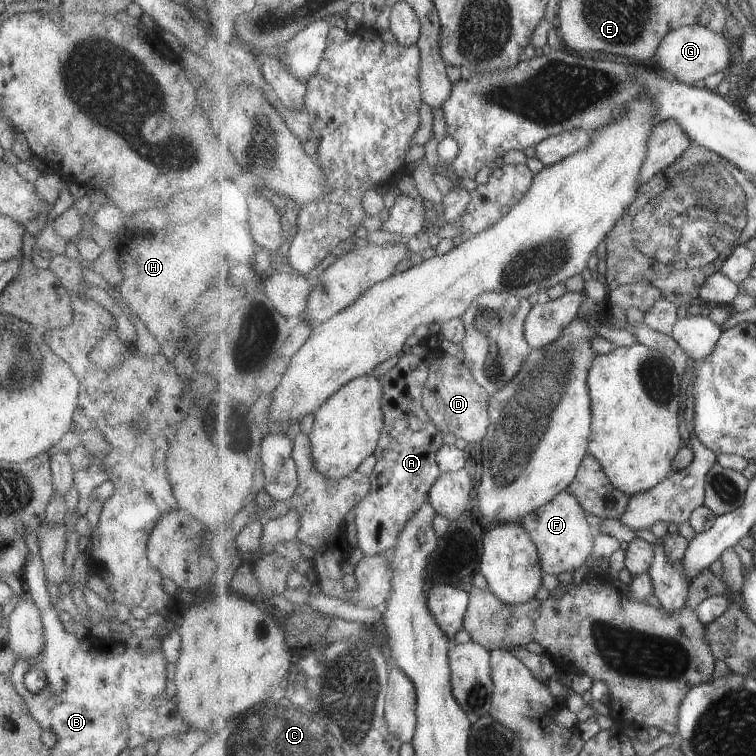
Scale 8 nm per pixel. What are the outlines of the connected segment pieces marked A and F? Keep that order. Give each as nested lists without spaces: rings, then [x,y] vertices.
[[[410,351],[404,352],[396,365],[380,377],[385,428],[374,452],[378,461],[370,476],[371,492],[363,498],[354,512],[355,551],[358,556],[375,556],[392,551],[407,522],[429,501],[429,491],[441,478],[437,453],[444,445],[444,434],[435,426],[423,406],[427,378],[429,362],[426,358],[414,356]]]
[[[568,490],[561,491],[551,502],[531,512],[523,523],[525,530],[539,548],[541,568],[545,574],[557,575],[577,570],[593,554],[596,535],[591,533],[592,528],[587,522],[587,511]]]

